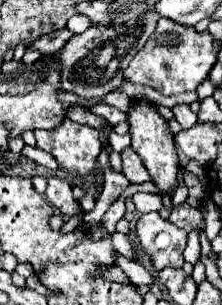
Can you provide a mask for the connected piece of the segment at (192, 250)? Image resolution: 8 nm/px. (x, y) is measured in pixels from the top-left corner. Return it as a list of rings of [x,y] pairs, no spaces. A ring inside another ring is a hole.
[[[191,230],[189,232],[189,242],[187,242],[187,248],[185,248],[185,252],[183,252],[183,256],[185,256],[185,262],[189,262],[189,264],[195,264],[197,260],[199,260],[199,234],[201,234],[203,230]]]

